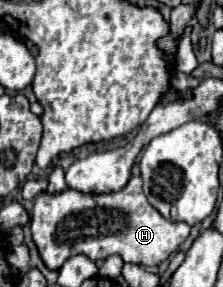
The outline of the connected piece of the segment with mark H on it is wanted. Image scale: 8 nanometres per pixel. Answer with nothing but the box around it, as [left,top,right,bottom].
[30,176,190,270]

